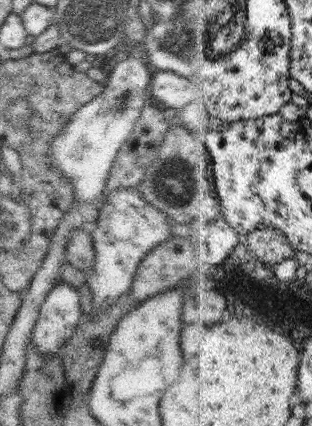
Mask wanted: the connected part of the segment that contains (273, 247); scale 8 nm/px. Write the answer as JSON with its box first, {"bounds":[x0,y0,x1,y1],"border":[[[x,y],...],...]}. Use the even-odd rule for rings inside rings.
{"bounds":[246,228,296,269],"border":[[[260,228],[251,233],[246,240],[249,248],[272,269],[287,259],[295,258],[296,250],[292,248],[287,236],[278,228]]]}

